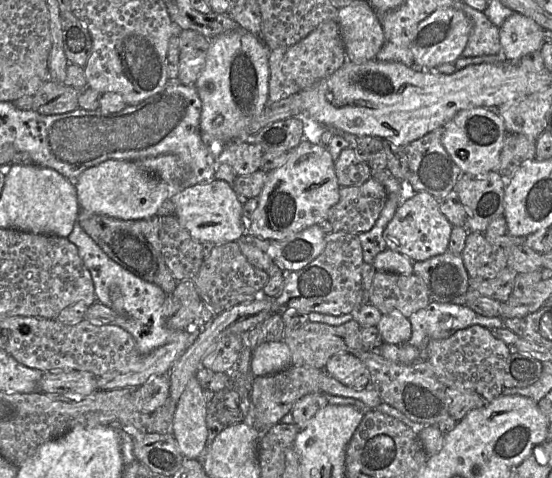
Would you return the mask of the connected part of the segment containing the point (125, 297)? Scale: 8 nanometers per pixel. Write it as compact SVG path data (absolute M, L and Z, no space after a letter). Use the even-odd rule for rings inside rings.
M78 221L75 222L67 239L76 245L79 256L90 271L97 301L117 312L118 317L113 324L133 336L141 356L148 355L166 344L189 339L189 328L172 330L166 325L170 315L171 295L166 294L158 285L136 277L112 260L85 232ZM111 287L117 287L118 294L113 294Z

